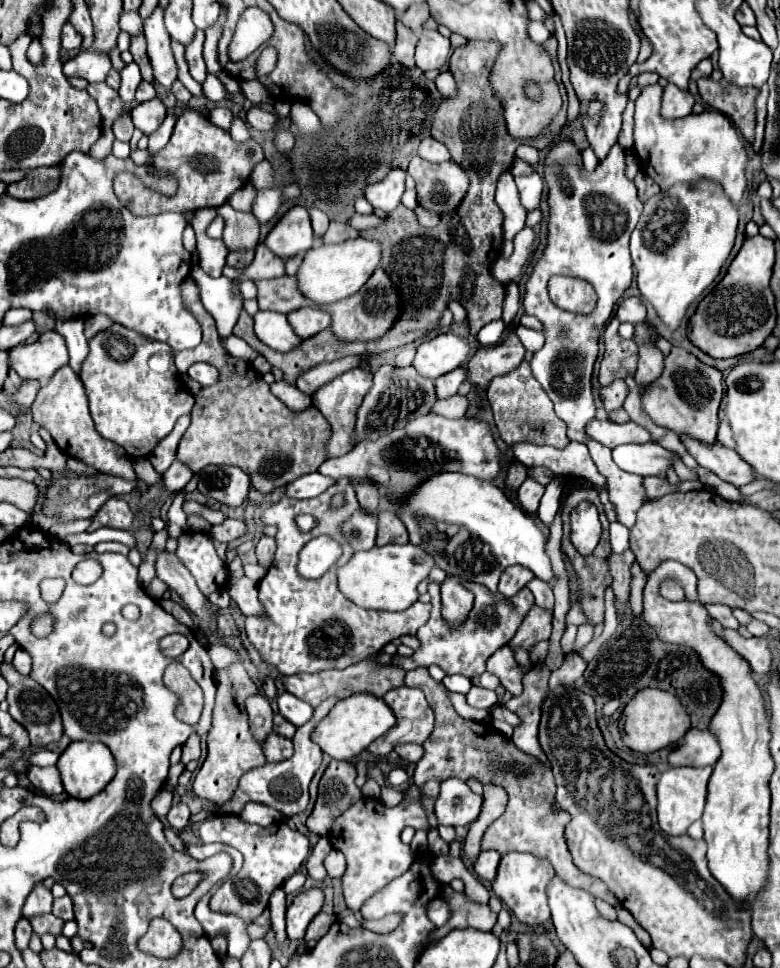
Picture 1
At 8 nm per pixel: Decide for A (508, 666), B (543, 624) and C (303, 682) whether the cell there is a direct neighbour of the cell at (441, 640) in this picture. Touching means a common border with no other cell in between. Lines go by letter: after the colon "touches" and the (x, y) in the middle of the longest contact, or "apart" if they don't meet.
A: touches (492, 654)
B: touches (519, 625)
C: touches (399, 666)

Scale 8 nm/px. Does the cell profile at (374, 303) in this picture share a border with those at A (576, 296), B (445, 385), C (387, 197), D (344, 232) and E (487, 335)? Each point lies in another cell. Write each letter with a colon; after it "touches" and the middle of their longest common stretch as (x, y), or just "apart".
A: apart
B: apart
C: apart
D: apart
E: apart

